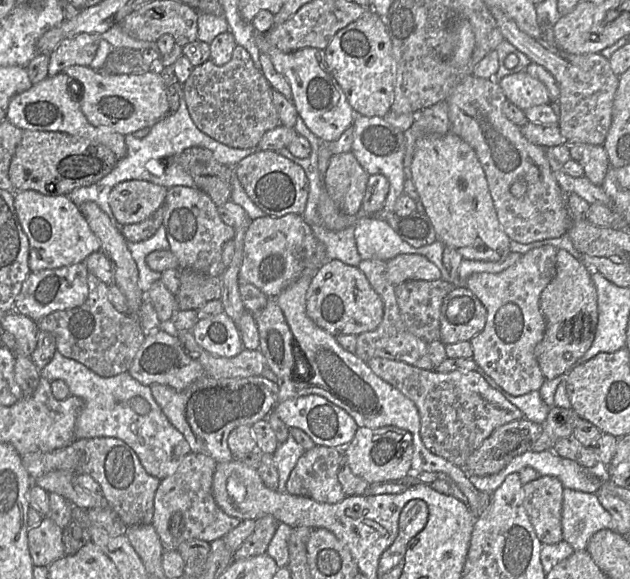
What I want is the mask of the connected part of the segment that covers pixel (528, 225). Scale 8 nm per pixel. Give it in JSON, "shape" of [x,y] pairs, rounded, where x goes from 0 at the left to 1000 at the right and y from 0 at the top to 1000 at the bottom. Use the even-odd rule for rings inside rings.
{"shape":[[[746,128],[721,152],[708,173],[713,183],[714,226],[741,245],[754,261],[771,302],[790,382],[803,406],[813,416],[843,420],[884,411],[898,402],[905,390],[898,337],[889,326],[867,271],[865,256],[868,254],[838,244],[827,230],[825,219],[803,202],[797,183],[805,174],[805,168],[792,143]],[[822,313],[835,316],[835,332],[829,340],[821,342],[811,335],[810,325]]]}

